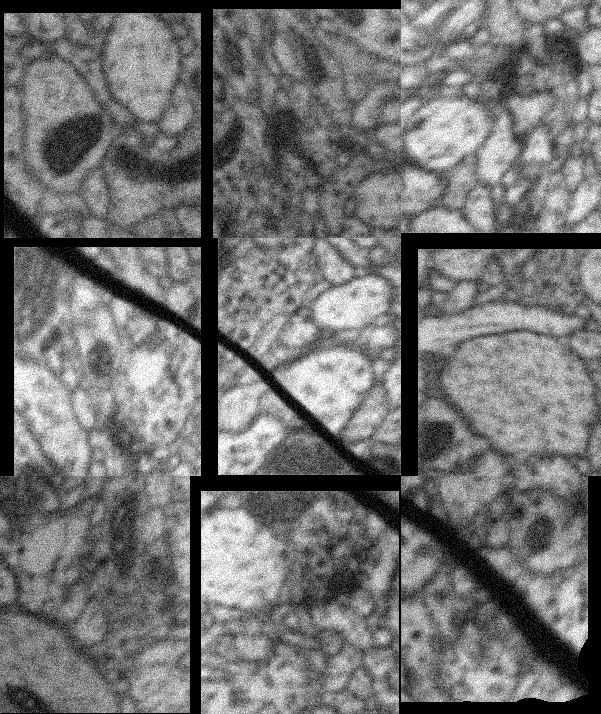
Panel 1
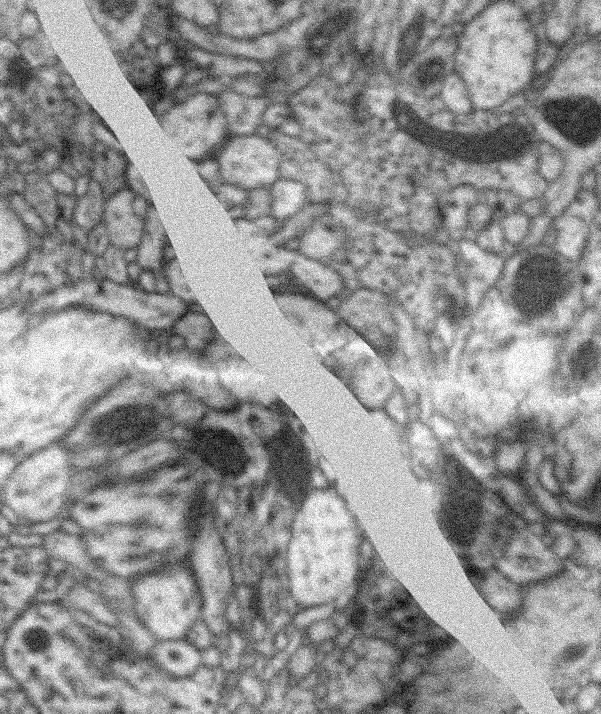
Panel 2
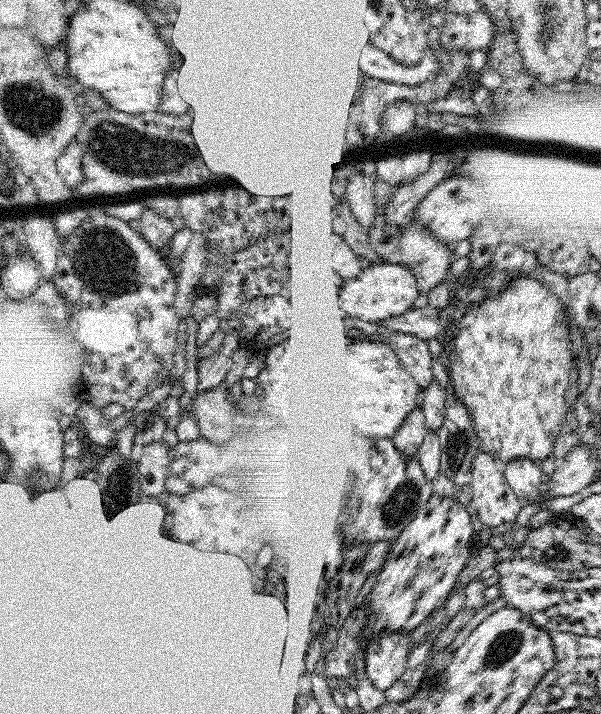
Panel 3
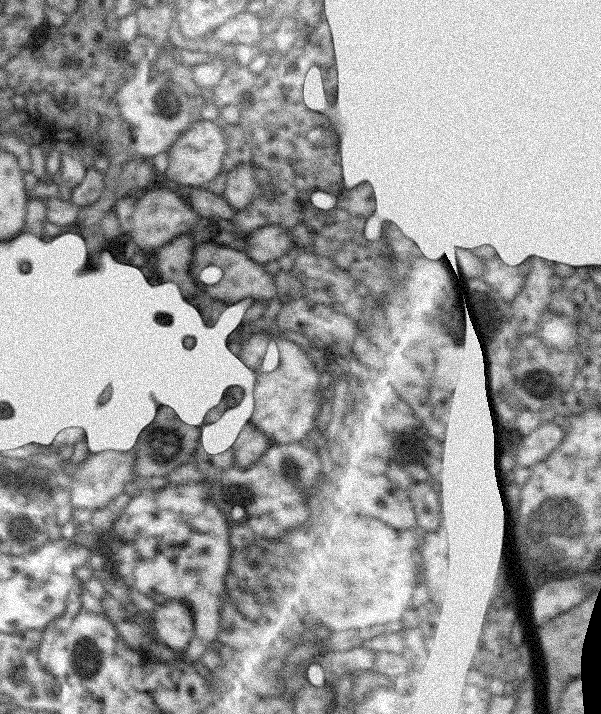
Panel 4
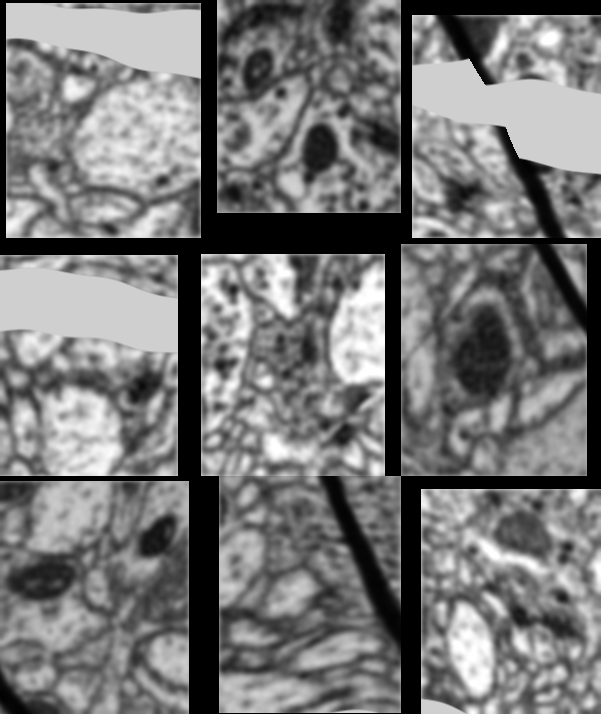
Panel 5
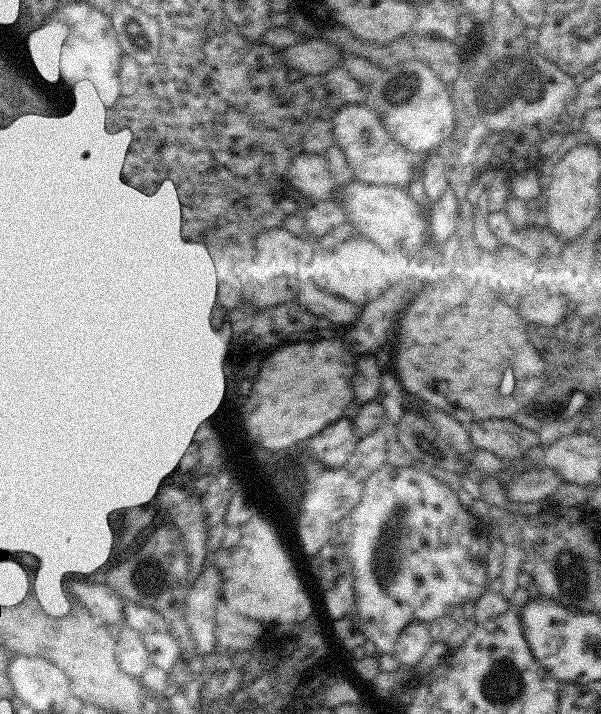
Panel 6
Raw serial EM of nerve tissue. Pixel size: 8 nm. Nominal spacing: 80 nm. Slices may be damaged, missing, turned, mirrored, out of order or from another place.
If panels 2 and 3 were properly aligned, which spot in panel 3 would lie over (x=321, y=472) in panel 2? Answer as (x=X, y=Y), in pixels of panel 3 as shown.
(x=218, y=474)

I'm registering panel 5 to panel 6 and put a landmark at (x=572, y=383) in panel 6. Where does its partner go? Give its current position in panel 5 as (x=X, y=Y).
(x=42, y=147)

